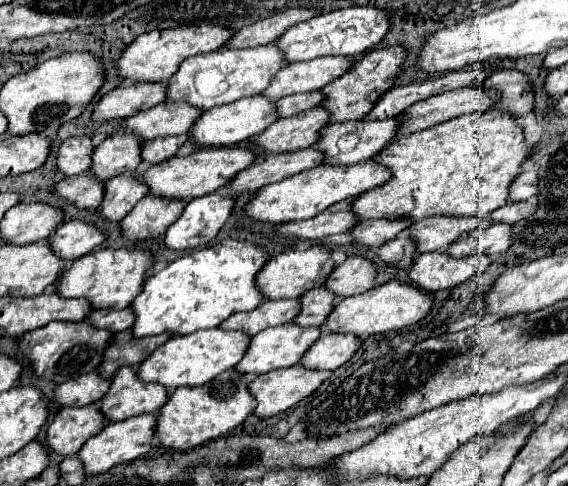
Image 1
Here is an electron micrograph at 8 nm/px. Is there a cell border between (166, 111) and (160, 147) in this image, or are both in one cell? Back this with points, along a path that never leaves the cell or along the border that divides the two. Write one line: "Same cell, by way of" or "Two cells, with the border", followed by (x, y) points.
Two cells, with the border (144, 141), (153, 140), (153, 138), (158, 137), (180, 136), (181, 134), (190, 133)

